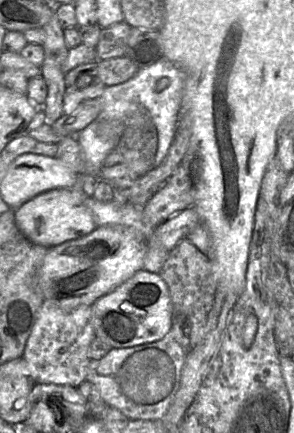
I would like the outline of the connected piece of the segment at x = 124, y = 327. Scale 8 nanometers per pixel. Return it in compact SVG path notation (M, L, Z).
M141 269L92 305L92 325L98 339L111 348L128 348L161 340L170 332L174 309L159 274Z

